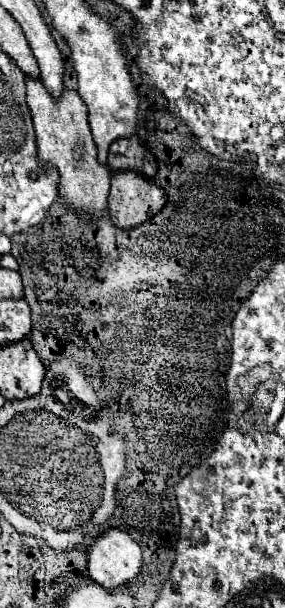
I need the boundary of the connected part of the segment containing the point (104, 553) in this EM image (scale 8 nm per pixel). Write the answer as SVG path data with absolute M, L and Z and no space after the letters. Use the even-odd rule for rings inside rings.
M110 528L86 550L86 568L92 580L114 590L142 570L142 550L124 530Z

